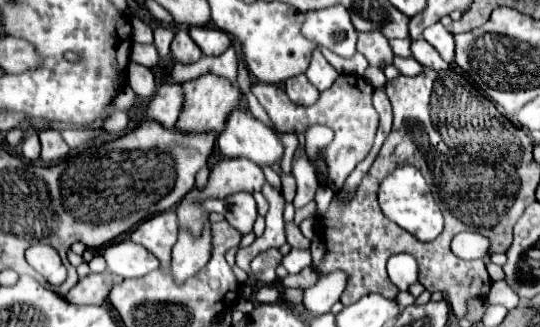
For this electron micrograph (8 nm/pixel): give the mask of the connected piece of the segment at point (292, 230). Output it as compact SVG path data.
M287 224L287 242L293 246L293 248L301 248L301 250L307 250L311 246L311 240L307 240L301 230L297 228L297 224Z

